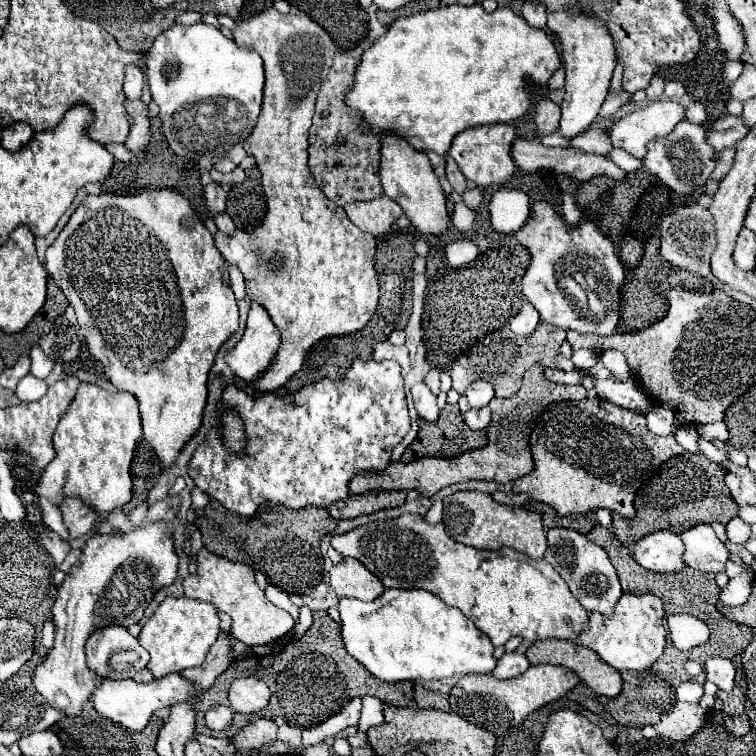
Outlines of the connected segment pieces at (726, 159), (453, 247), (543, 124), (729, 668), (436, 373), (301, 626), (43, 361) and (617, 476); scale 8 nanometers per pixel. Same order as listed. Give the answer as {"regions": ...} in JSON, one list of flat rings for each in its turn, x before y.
{"regions":[[[728,148,716,156,716,170,712,172,712,178,724,178,728,174,728,170,732,168,732,162,734,162,734,154,736,154,736,150]],[[460,238,460,240,452,240,448,242,444,248,446,252,446,262,454,268,460,268,460,266,466,266,470,264,474,258,478,258,478,246,472,242,472,240,466,240,466,238]],[[536,96,536,114,534,114,534,120,536,120,536,126,538,126,538,136,544,138,548,134,552,134,554,130,558,130,558,124,560,124,560,108,544,98,544,96]],[[710,658,706,662,706,678,712,680,720,690,732,690,734,688,734,664,728,658]],[[432,368,432,370,426,374,424,382,426,382,426,386,428,386,434,394,438,394,440,392,440,369]],[[302,606,300,614,298,614,298,624,292,632,292,638,288,638,288,642,296,642,300,638,300,634,304,634,310,626,312,626,312,610,308,606]],[[36,344,32,350,30,350,30,360,32,360,32,368,30,368,30,374,34,378,46,378,50,372,52,372,52,366,54,362,40,350,40,346]],[[602,398,588,400,588,402,562,400,562,402,548,406,532,430,530,446,532,446,536,468,524,478,518,478,514,482,514,492,516,494,526,492,534,500,552,506,562,516,564,514,586,514,598,508,608,508,626,518,632,518,636,514,634,510,636,484,644,484,644,480,648,480,648,476,656,468,660,468,664,460,684,452,684,446,680,446,674,436,652,434,646,426,644,414,634,414]]]}

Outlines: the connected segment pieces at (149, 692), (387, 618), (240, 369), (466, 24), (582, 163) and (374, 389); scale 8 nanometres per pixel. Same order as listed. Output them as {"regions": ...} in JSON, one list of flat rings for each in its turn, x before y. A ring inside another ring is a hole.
{"regions":[[[168,674,168,676,148,682,148,684,136,684,130,678,128,680,104,680,100,684,100,688,94,690,92,702,100,716,122,724,126,730,140,732,148,724,154,710,180,704,184,700,190,700,194,694,196,694,196,686,188,678,184,678,182,674]],[[386,590,380,598,372,602,362,600,340,600,340,618,342,618,342,640,346,650,368,668,380,680,402,682,402,680,438,680,448,676,464,674,490,674,496,668,494,644,490,638,478,630,460,610,446,606,440,598,426,590]],[[252,302,244,336,224,360,240,380,254,382,272,364,278,348,280,330,272,324,268,312,260,304]],[[480,4,440,6,432,12,400,18,388,26,388,32,362,54,354,88,346,94,346,102,352,110,362,112,370,128,392,130,420,152,434,150,436,154,446,154,452,138,466,128,496,122,506,124,522,118,534,102,532,88,540,90,546,86,558,68,560,56,550,36,540,28,528,26,510,6,498,6,494,12,486,12],[400,118,404,124,398,122]],[[514,140,512,158,514,158,516,166,524,172,536,172,536,170,544,168,544,170,554,170,554,172,568,172,568,174,576,176,578,180,590,180,596,174,606,174,616,180,623,180,628,175,624,170,620,170,614,162,606,160,604,156,576,152,574,148,554,148,554,146,550,148,550,146,544,146,540,140]],[[358,358,344,378,324,378,286,396,276,396,272,392,250,396,236,386,226,386,216,408,216,422,204,442,192,454,188,474,202,492,240,516,252,516,264,500,272,500,295,510,306,506,328,508,328,504,344,500,350,494,348,482,356,474,384,470,390,464,394,446,408,434,410,418,402,382,400,364],[226,410,238,412,244,422,246,450,242,454,232,454,224,446,220,418]]]}

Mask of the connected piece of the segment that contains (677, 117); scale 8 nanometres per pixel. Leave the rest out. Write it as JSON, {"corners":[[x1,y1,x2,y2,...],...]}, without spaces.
{"corners":[[672,100,652,102,620,120,614,120,608,130,610,142,614,148,622,148,634,158,642,158,646,154,646,144,652,138,668,136,684,118,684,112,684,106]]}

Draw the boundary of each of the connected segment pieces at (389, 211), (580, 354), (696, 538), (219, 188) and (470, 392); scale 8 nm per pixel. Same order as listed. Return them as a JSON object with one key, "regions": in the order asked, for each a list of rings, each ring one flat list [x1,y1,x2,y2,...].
{"regions":[[[380,196,370,202,352,202,346,204,346,214,362,232,372,234,374,238,384,236,392,224,404,214,404,210,390,200,388,196]],[[582,348,582,350,573,351,571,361,576,368,589,369,600,362,600,356,598,356,598,352,594,352,594,350]],[[698,524,680,534,684,542,684,564,696,572,722,574,728,560,726,546,716,538,710,524]],[[210,182,204,186,204,198,206,198,206,206,212,214,224,212,226,208,226,190,220,182]],[[478,378,476,382,472,382,468,388,466,388,466,396,468,396,468,404,470,408,484,408,490,404,490,400,494,398,494,386,484,380,484,378]]]}

